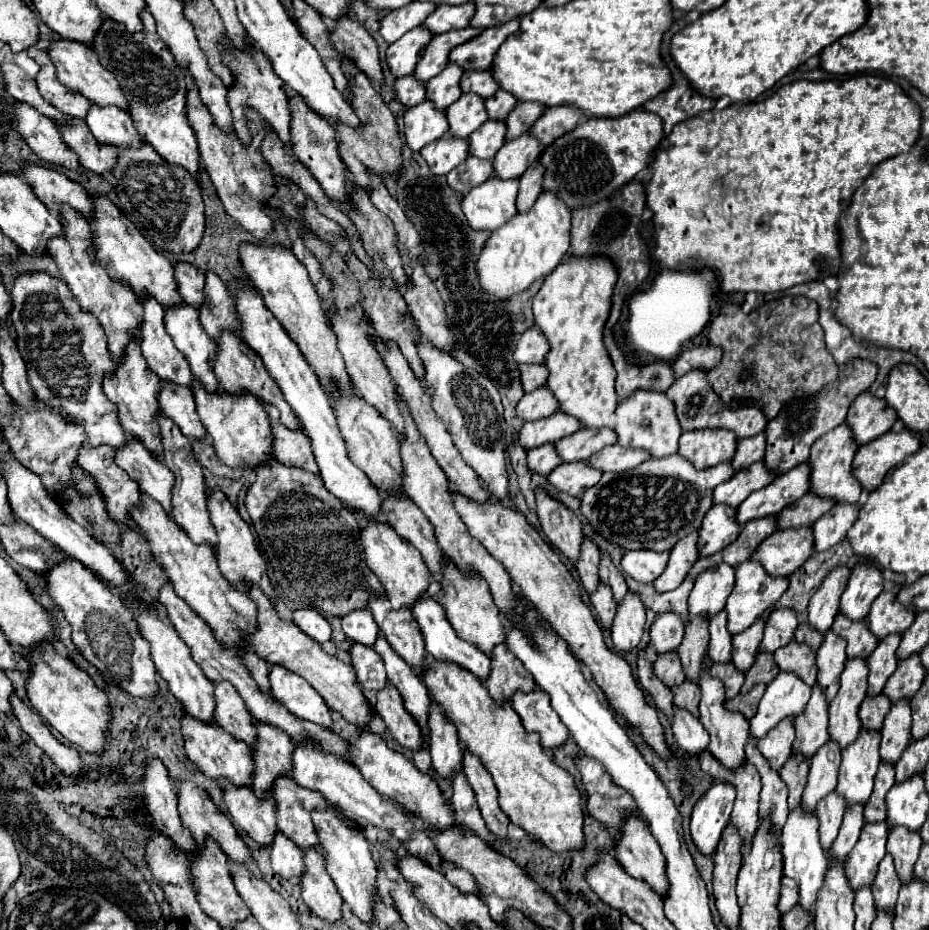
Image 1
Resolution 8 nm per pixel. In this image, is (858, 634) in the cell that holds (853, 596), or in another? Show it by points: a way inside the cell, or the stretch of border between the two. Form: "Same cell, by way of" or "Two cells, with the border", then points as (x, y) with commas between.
Two cells, with the border (839, 612), (842, 615), (845, 615), (848, 619), (851, 619), (853, 622), (860, 622), (866, 619)

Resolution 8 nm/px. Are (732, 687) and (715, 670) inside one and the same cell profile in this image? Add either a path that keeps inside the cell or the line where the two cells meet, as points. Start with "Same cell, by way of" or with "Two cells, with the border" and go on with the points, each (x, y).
Same cell, by way of (725, 677)

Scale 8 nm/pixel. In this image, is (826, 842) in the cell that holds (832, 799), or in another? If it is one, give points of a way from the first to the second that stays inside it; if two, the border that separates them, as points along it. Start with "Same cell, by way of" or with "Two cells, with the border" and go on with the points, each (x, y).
Same cell, by way of (832, 826)

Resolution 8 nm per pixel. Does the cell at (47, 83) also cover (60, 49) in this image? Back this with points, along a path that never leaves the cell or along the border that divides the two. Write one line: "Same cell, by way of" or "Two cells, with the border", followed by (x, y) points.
Two cells, with the border (51, 64), (55, 67), (56, 77), (64, 87), (67, 87), (69, 90), (78, 91), (86, 99), (89, 99), (91, 103)

